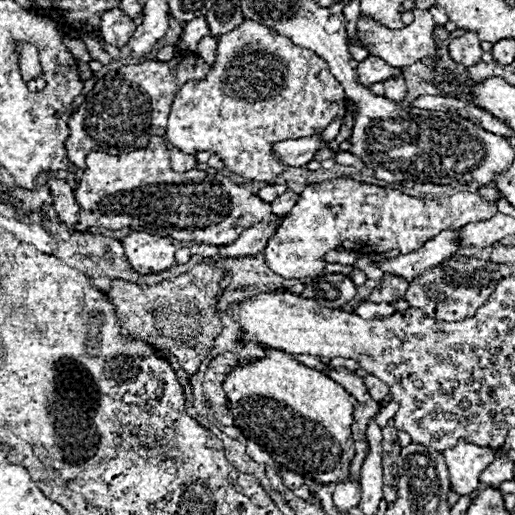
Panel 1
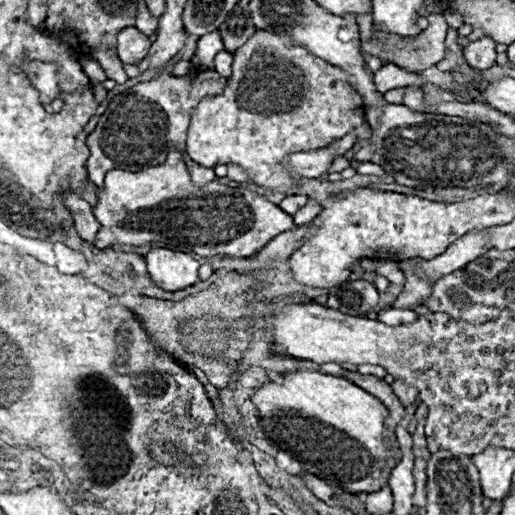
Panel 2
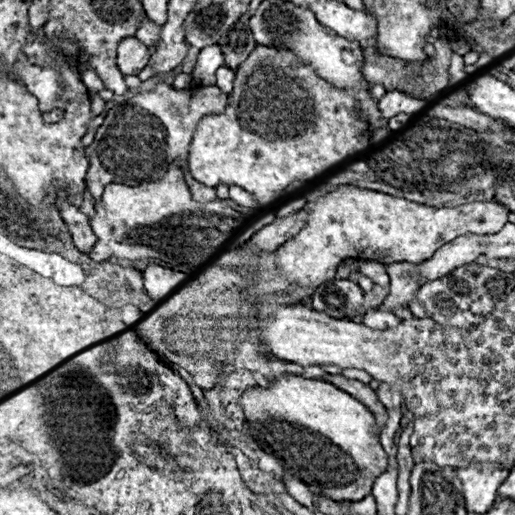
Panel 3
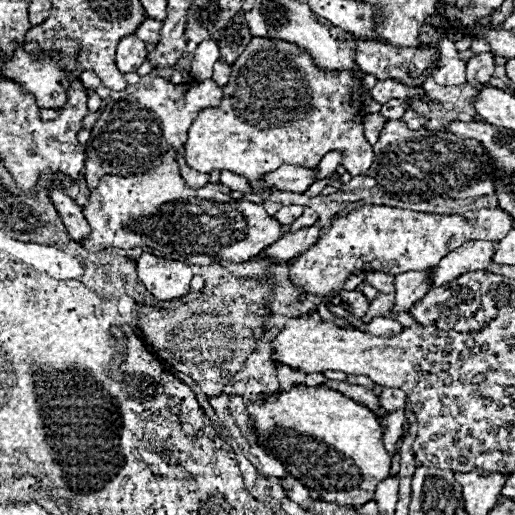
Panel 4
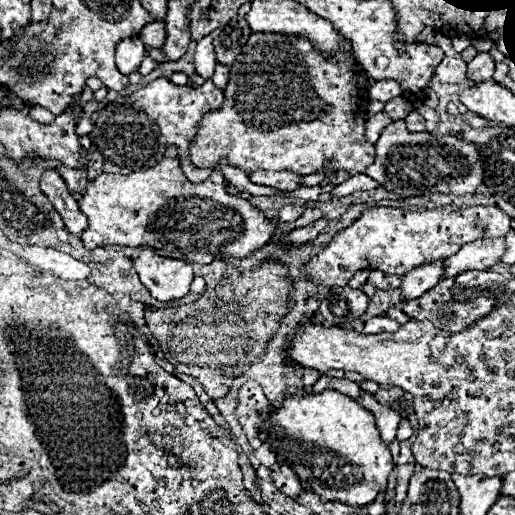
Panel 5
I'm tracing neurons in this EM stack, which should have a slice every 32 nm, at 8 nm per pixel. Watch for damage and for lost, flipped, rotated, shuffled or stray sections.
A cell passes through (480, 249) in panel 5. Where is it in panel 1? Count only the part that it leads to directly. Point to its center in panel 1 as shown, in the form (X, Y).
(408, 266)

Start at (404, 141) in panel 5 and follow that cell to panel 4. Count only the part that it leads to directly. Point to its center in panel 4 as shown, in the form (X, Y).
(412, 164)

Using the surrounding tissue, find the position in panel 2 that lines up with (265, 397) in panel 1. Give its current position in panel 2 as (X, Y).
(294, 409)

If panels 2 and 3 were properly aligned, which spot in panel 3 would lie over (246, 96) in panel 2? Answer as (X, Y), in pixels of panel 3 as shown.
(248, 115)

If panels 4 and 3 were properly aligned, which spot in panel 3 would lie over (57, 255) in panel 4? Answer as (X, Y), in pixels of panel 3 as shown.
(61, 262)

